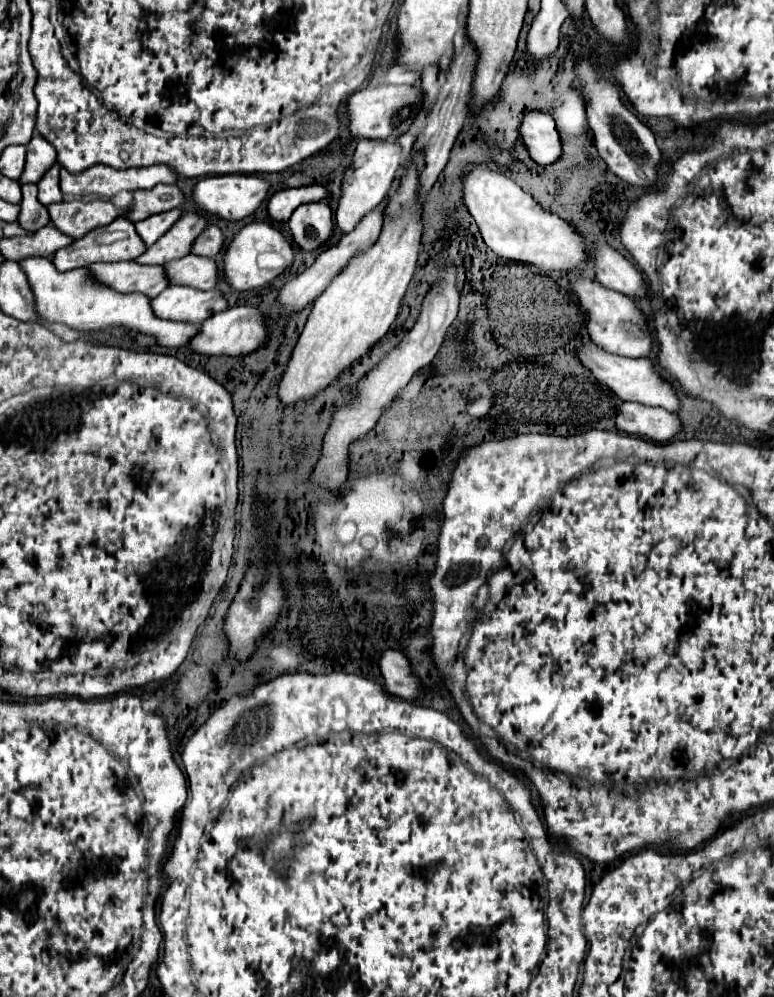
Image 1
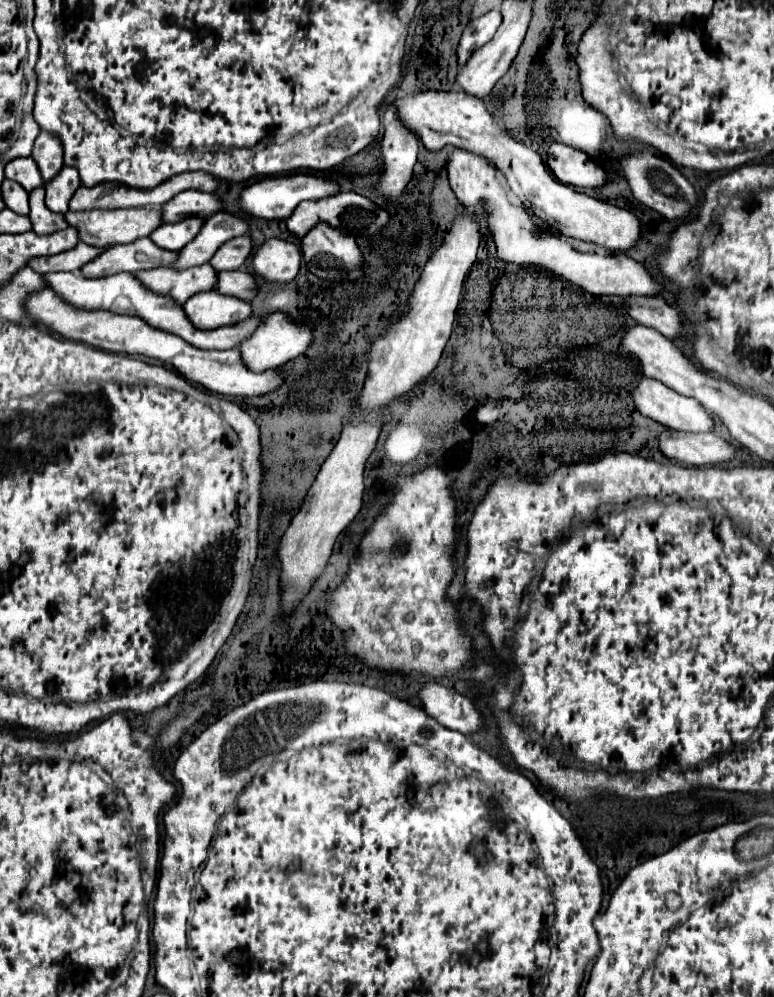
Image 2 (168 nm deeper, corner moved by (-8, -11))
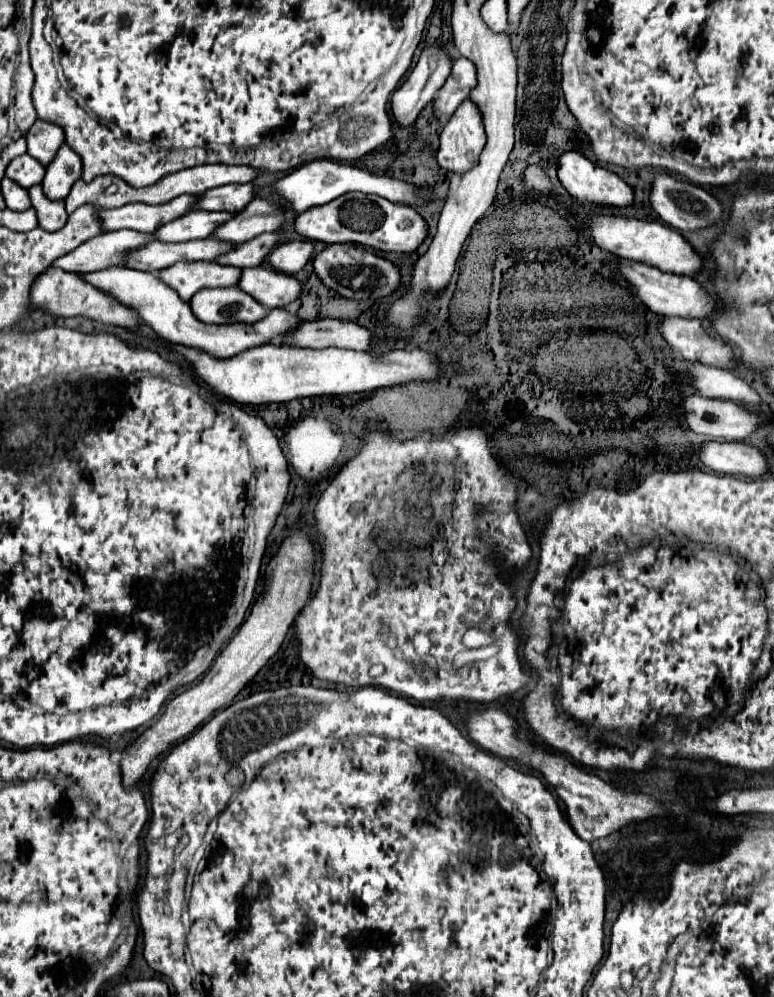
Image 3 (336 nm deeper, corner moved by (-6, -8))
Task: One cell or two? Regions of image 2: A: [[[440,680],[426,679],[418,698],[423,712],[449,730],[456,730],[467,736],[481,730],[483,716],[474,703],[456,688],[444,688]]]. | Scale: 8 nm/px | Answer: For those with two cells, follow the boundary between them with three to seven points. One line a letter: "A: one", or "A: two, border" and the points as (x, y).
A: one

